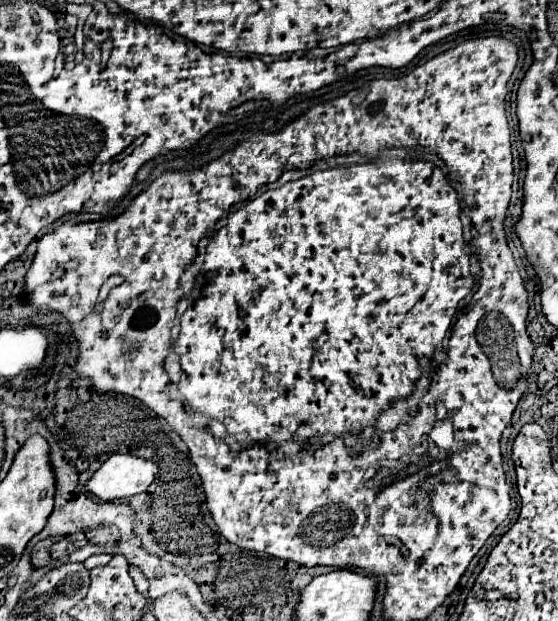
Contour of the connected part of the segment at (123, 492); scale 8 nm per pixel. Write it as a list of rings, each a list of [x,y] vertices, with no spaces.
[[[112,455],[86,483],[86,489],[102,501],[126,499],[146,491],[156,477],[156,463],[136,455]]]

